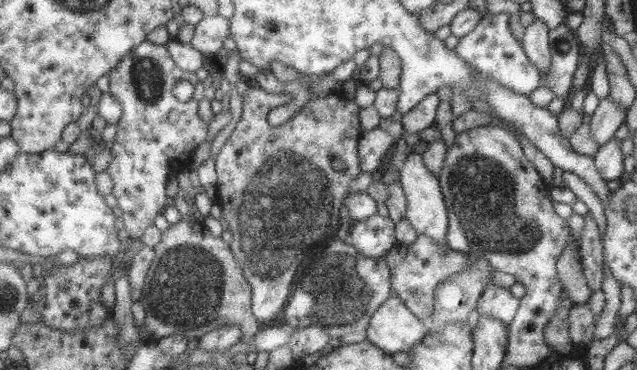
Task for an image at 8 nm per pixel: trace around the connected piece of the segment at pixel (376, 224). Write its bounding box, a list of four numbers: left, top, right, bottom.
[351,216,399,257]

